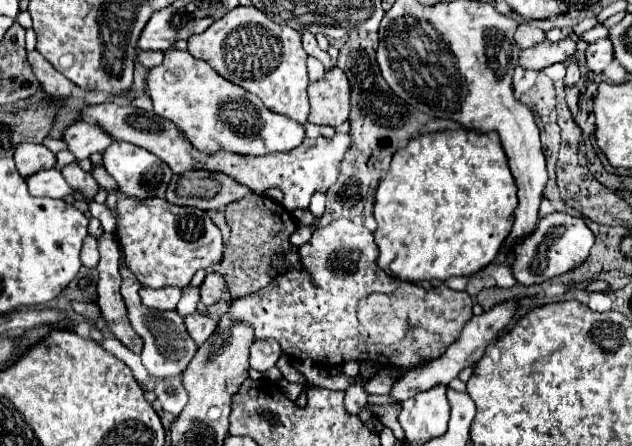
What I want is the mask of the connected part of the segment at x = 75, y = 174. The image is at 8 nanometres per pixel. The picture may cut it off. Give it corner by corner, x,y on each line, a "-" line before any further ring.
77,161
65,165
65,167
61,169
61,173
63,173
63,177
67,179
67,183
69,183
71,187
79,189
89,201
95,197
95,193
97,193
97,187
95,187
95,185
97,185
97,183
93,181
91,173
83,171
83,169
77,165

